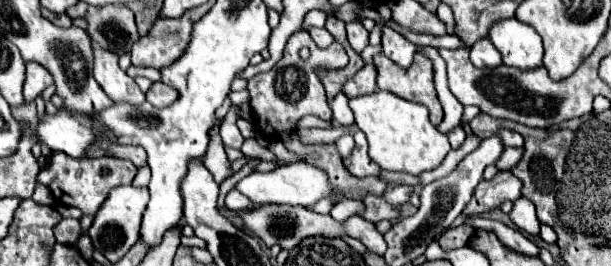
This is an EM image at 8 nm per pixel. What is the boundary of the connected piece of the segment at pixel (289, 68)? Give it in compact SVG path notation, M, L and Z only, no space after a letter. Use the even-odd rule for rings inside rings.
M298 30L290 36L286 48L284 48L284 56L278 60L278 64L270 70L270 72L262 72L256 74L254 78L248 80L248 92L250 92L250 106L256 112L256 126L260 128L260 132L270 138L276 140L280 130L294 130L294 124L302 118L302 116L318 116L322 120L332 120L332 110L326 102L326 92L324 86L320 82L320 78L316 76L314 68L324 66L324 68L344 68L348 64L348 56L344 52L344 48L334 42L328 48L320 50L310 34L306 30ZM308 46L310 48L310 58L302 60L300 58L300 50Z

